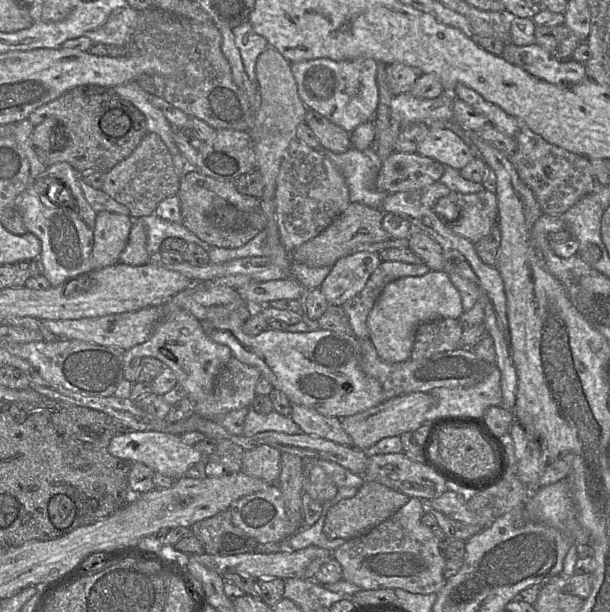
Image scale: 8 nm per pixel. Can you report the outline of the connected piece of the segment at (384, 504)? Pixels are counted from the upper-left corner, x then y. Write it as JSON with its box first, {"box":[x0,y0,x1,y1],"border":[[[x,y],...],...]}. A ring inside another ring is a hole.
{"box":[323,480,409,541],"border":[[[365,480],[354,497],[343,499],[329,509],[323,532],[329,539],[342,538],[346,541],[362,536],[392,516],[409,498],[381,483]]]}

